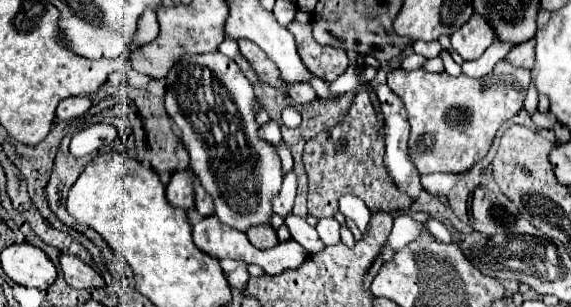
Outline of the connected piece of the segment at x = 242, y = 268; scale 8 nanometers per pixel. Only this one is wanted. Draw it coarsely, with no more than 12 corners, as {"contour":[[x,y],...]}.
{"contour":[[247,265],[227,273],[229,285],[243,289],[249,281]]}

